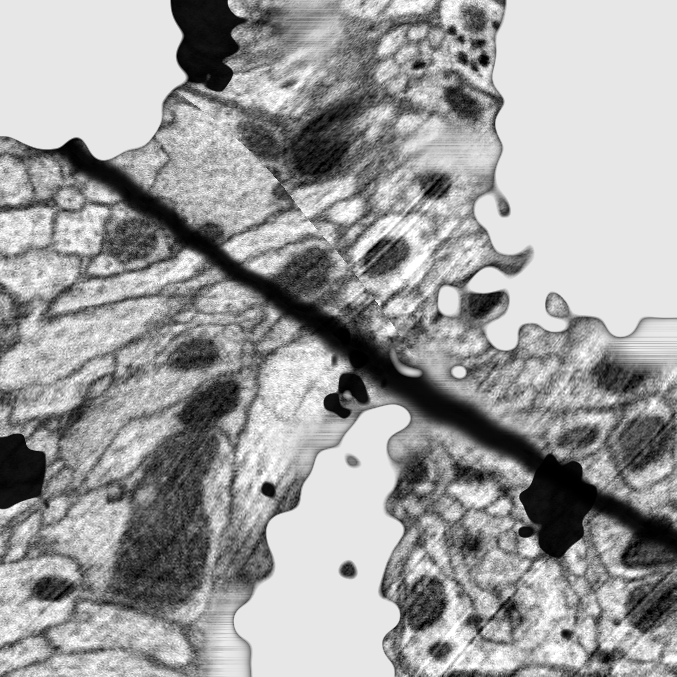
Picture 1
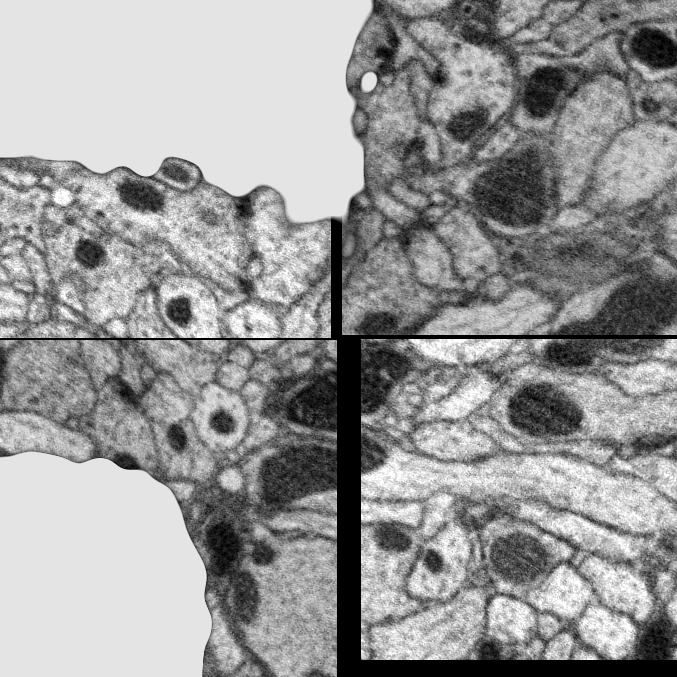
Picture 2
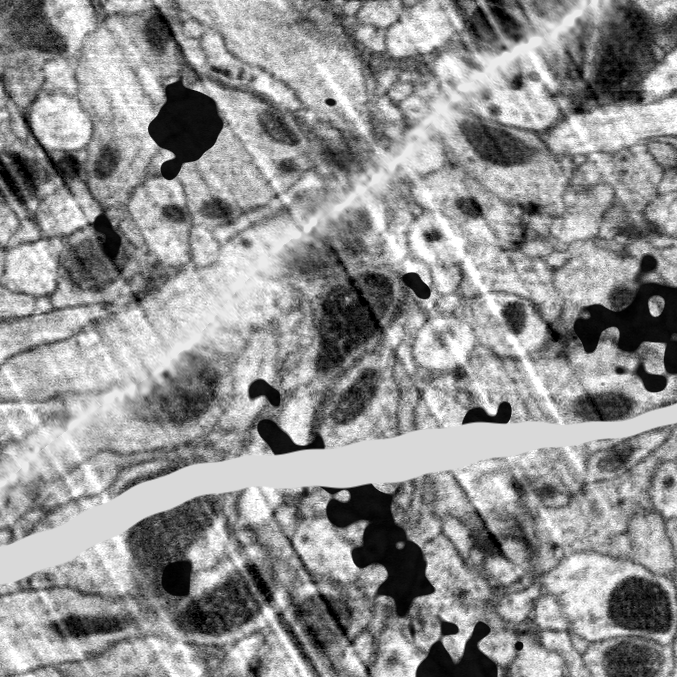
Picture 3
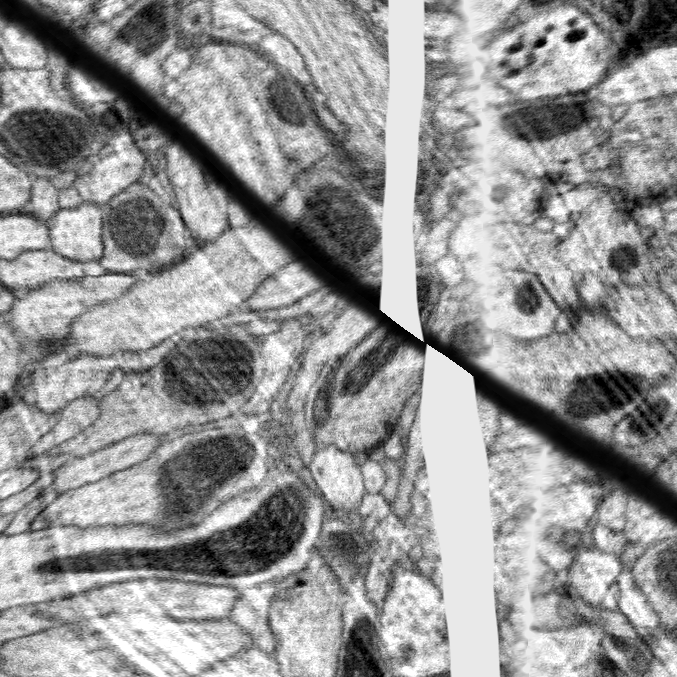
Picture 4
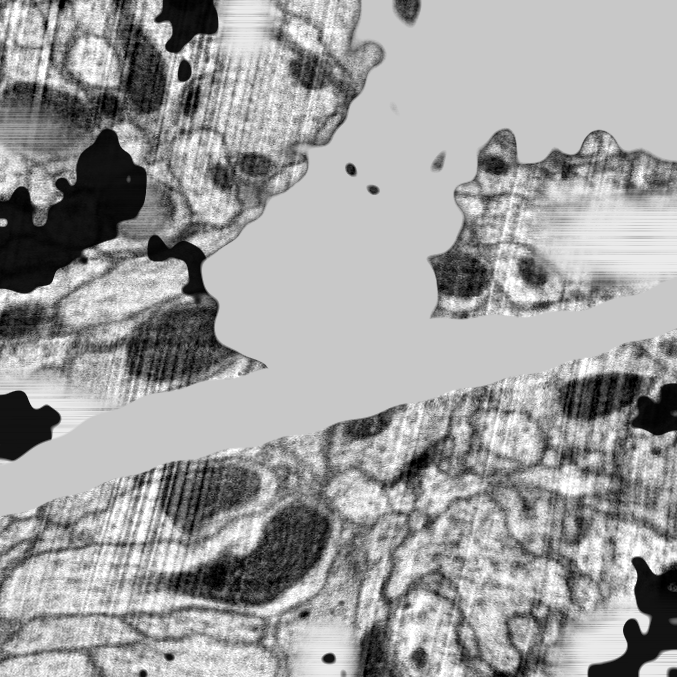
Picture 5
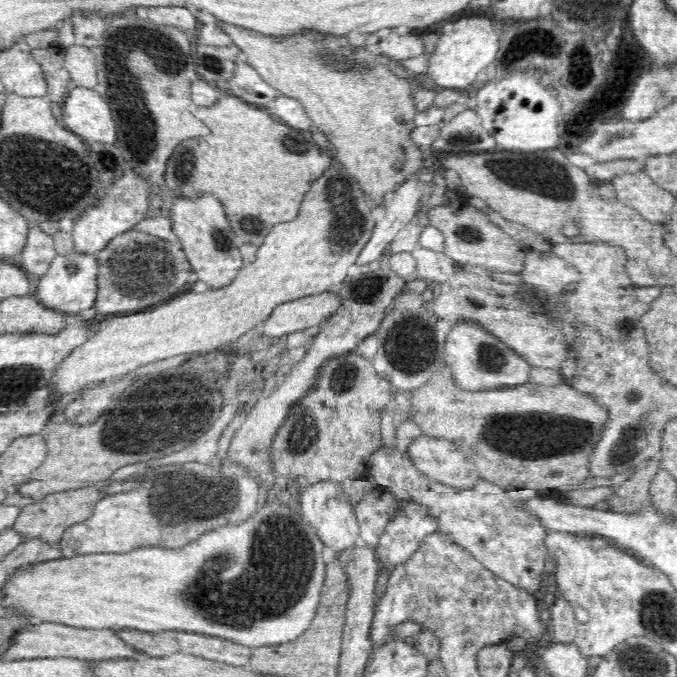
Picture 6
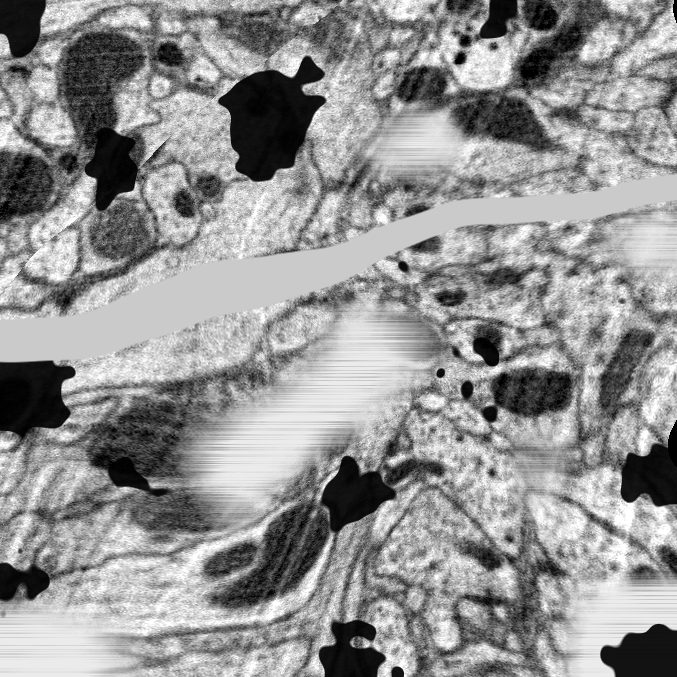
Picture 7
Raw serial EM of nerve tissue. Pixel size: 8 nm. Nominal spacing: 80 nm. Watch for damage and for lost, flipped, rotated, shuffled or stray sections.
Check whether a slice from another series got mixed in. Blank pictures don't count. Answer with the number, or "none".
none

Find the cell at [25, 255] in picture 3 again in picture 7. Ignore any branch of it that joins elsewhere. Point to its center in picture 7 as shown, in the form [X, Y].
[56, 254]

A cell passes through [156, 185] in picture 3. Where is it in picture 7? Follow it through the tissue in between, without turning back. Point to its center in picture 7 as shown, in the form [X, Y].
[166, 188]

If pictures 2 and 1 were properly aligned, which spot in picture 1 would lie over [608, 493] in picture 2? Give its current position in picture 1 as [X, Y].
[92, 341]

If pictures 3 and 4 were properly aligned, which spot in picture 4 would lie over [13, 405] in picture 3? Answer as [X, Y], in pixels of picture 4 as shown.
[81, 363]

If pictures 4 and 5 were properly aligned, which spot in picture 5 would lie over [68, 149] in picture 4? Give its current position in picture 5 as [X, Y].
[63, 129]

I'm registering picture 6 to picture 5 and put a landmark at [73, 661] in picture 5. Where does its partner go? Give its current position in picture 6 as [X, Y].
[56, 673]

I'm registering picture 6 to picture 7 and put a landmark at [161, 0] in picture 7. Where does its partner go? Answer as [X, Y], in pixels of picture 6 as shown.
[211, 11]

